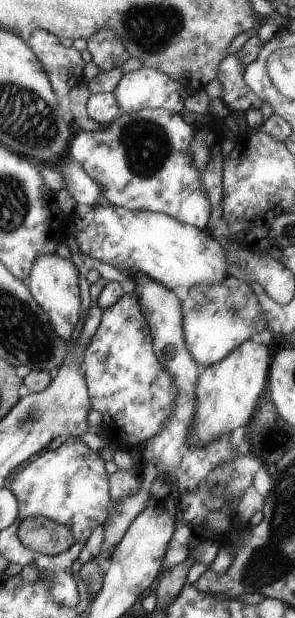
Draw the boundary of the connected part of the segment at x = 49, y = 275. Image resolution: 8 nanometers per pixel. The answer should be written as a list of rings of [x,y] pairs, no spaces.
[[[58,254],[43,255],[31,267],[31,275],[26,280],[40,307],[50,316],[53,330],[65,340],[72,335],[80,321],[80,289],[78,289],[78,269]]]

